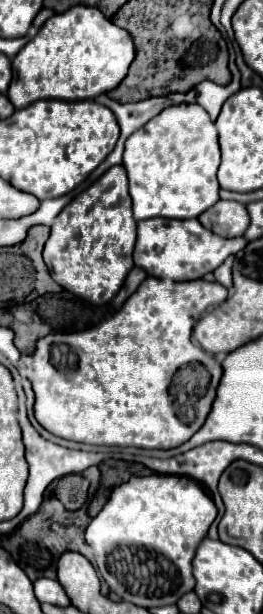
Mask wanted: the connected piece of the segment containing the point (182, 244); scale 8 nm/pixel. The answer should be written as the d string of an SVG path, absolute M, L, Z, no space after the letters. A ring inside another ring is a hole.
M147 219L137 223L137 245L135 245L135 265L143 269L149 277L171 279L171 281L193 281L207 273L213 273L229 255L235 255L247 245L245 237L219 237L205 229L197 219L177 221L177 219Z

